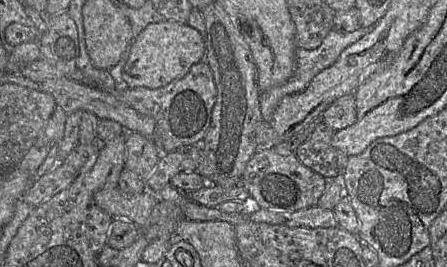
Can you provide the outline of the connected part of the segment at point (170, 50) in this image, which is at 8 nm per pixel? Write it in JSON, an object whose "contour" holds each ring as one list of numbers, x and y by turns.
{"contour":[[168,20,150,23,131,44,122,79,128,88,161,88,184,77,194,64,204,60,204,55,203,36,187,23]]}

